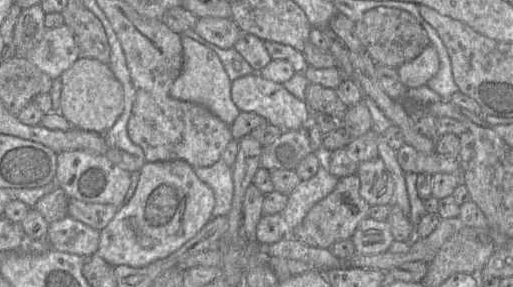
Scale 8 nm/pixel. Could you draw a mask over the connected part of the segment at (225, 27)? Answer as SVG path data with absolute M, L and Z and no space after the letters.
M201 17L193 30L200 37L222 49L230 49L241 34L231 18Z

